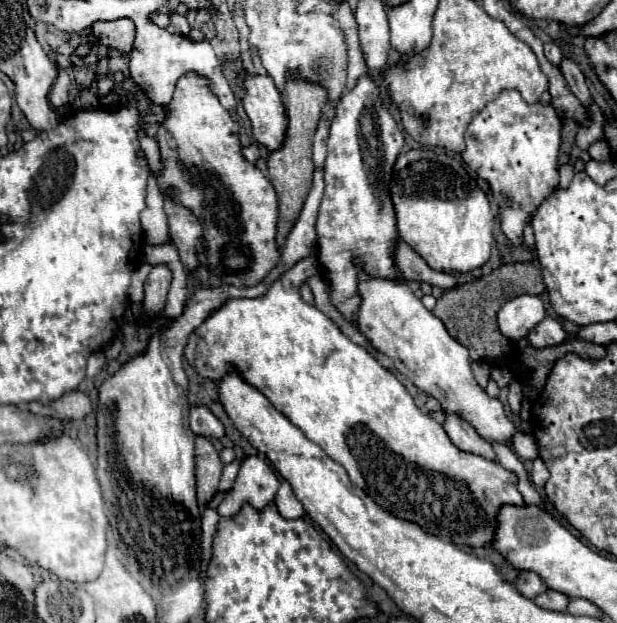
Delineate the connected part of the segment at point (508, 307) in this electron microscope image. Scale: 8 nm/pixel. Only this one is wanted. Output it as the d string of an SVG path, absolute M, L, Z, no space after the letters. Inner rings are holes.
M529 294L505 302L497 312L499 328L511 342L519 342L521 338L525 338L543 318L545 318L543 300L539 296Z

